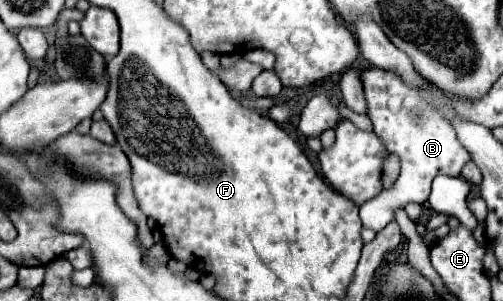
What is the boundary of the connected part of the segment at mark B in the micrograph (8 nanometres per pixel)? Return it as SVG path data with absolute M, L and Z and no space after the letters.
M368 67L360 71L364 95L368 101L368 117L372 119L374 133L382 137L386 151L396 153L402 163L402 173L396 181L396 185L388 191L378 193L378 197L372 197L360 207L360 219L362 225L380 231L390 221L394 221L394 209L404 207L406 203L426 203L430 195L430 185L436 175L450 175L458 177L462 167L470 161L470 153L458 143L458 137L454 133L454 127L442 117L440 111L436 111L432 105L428 105L424 99L420 99L420 93L416 89L410 89L396 73Z

